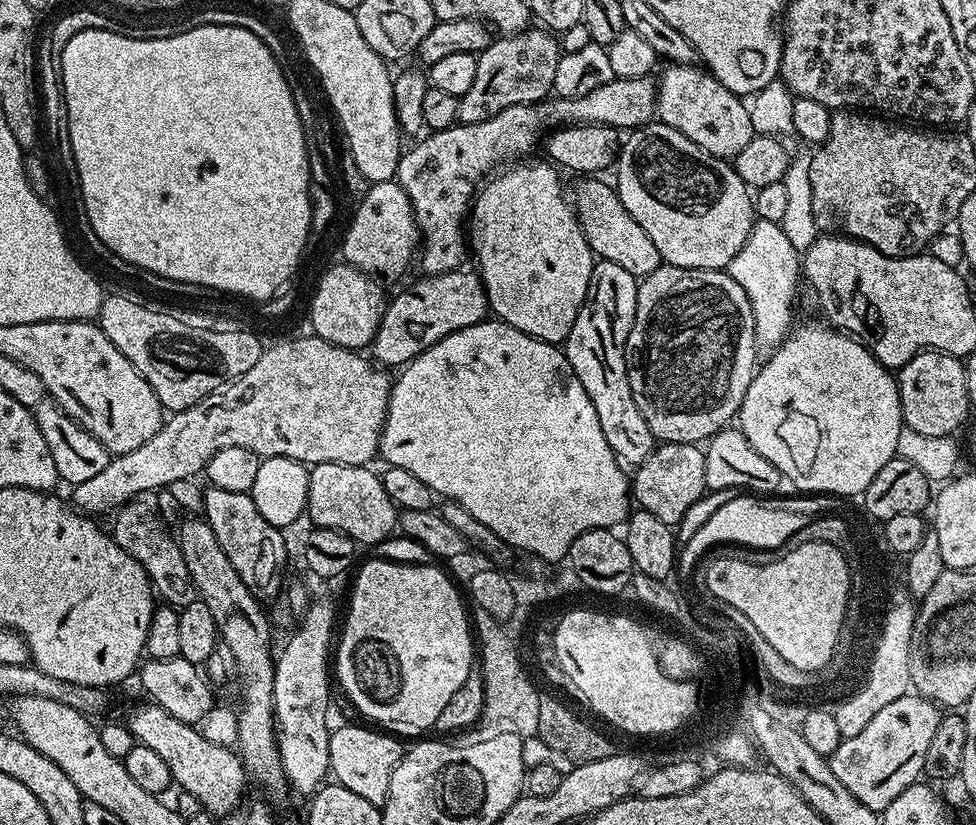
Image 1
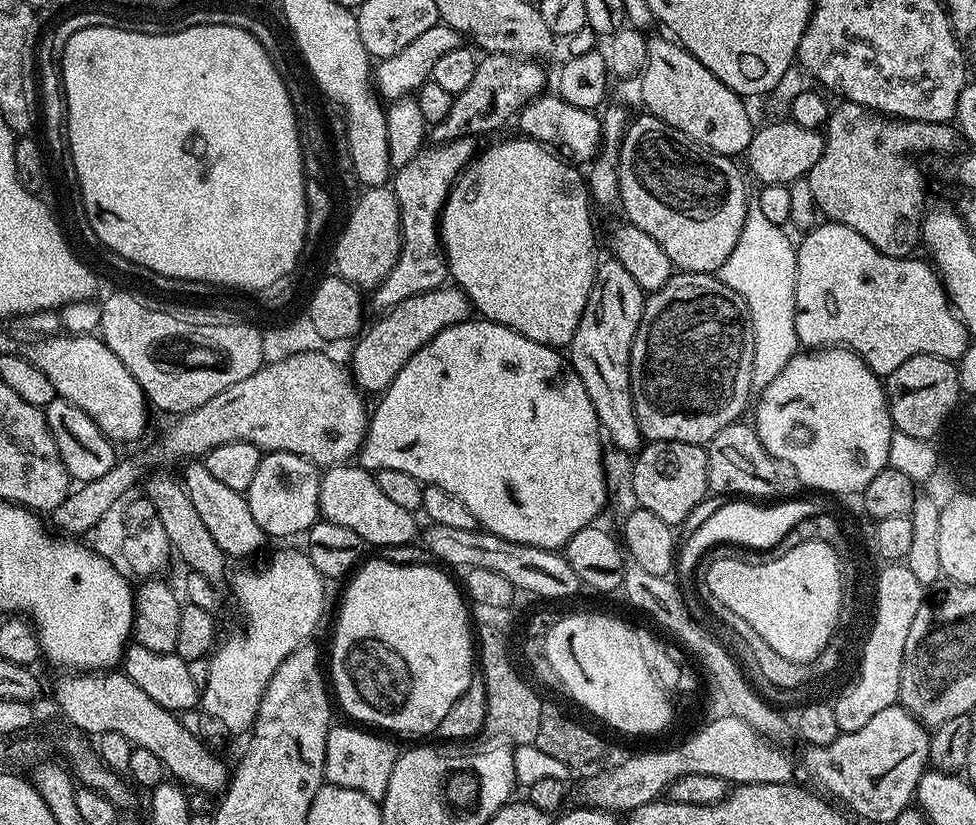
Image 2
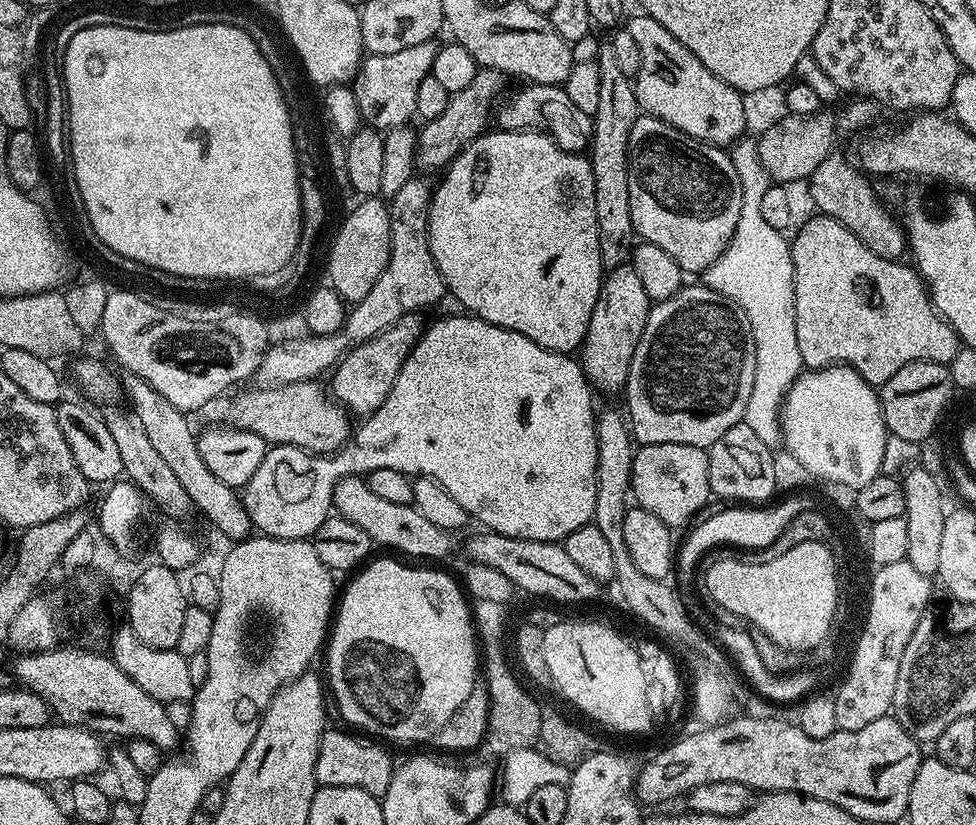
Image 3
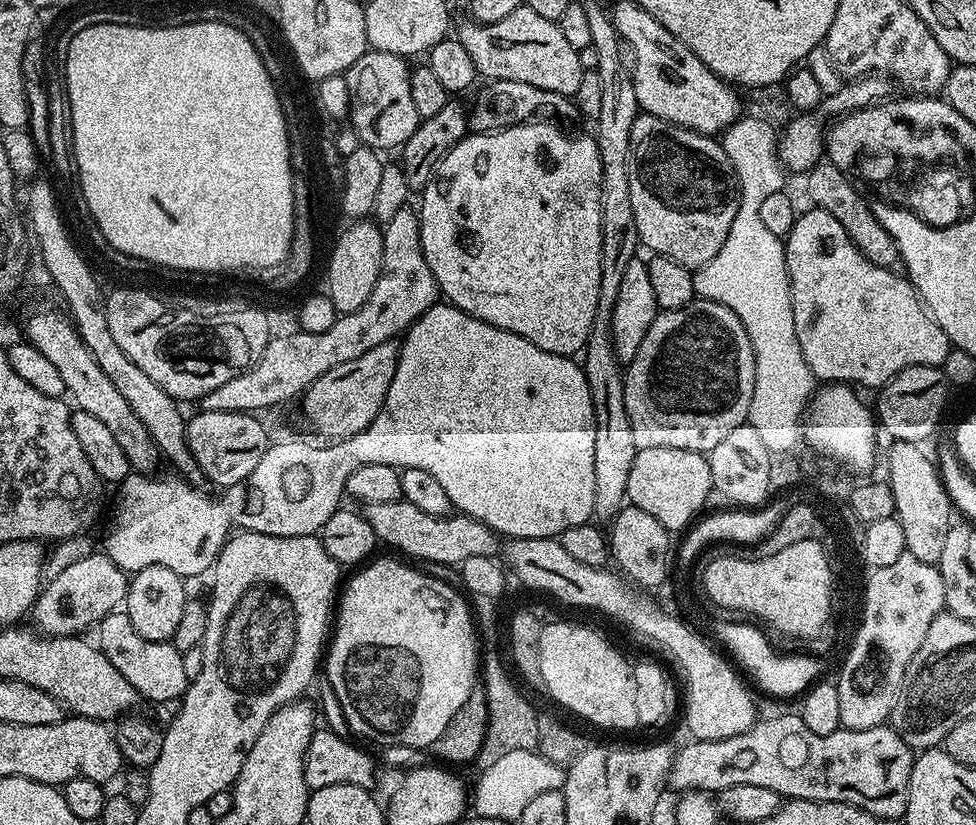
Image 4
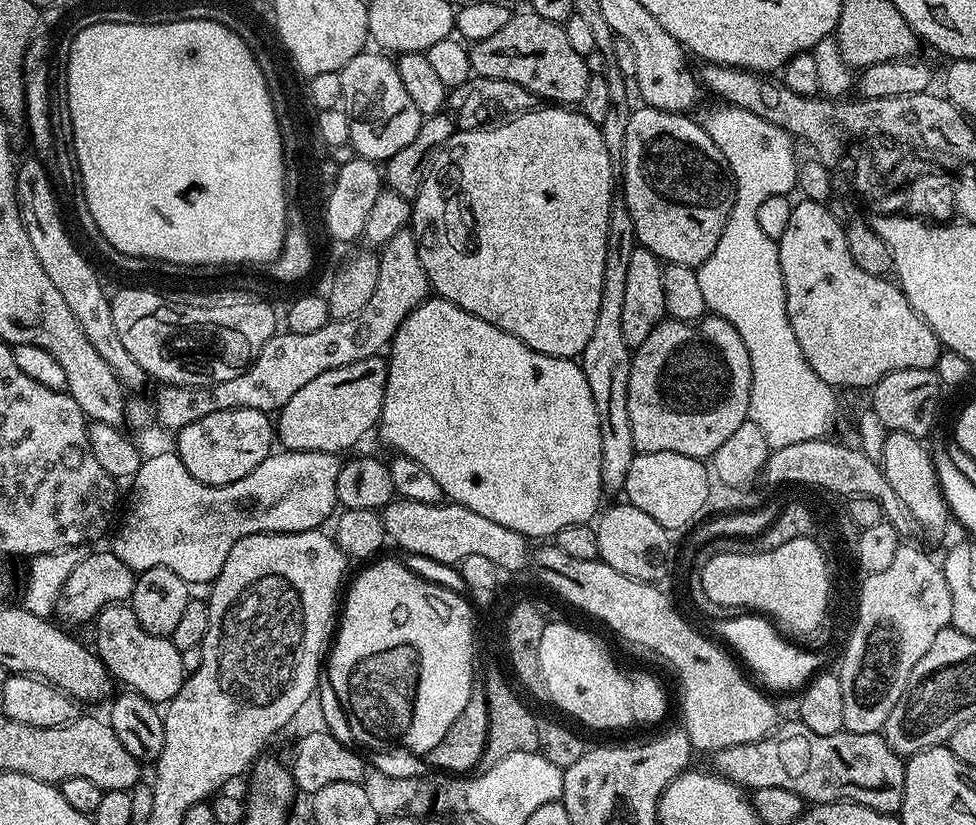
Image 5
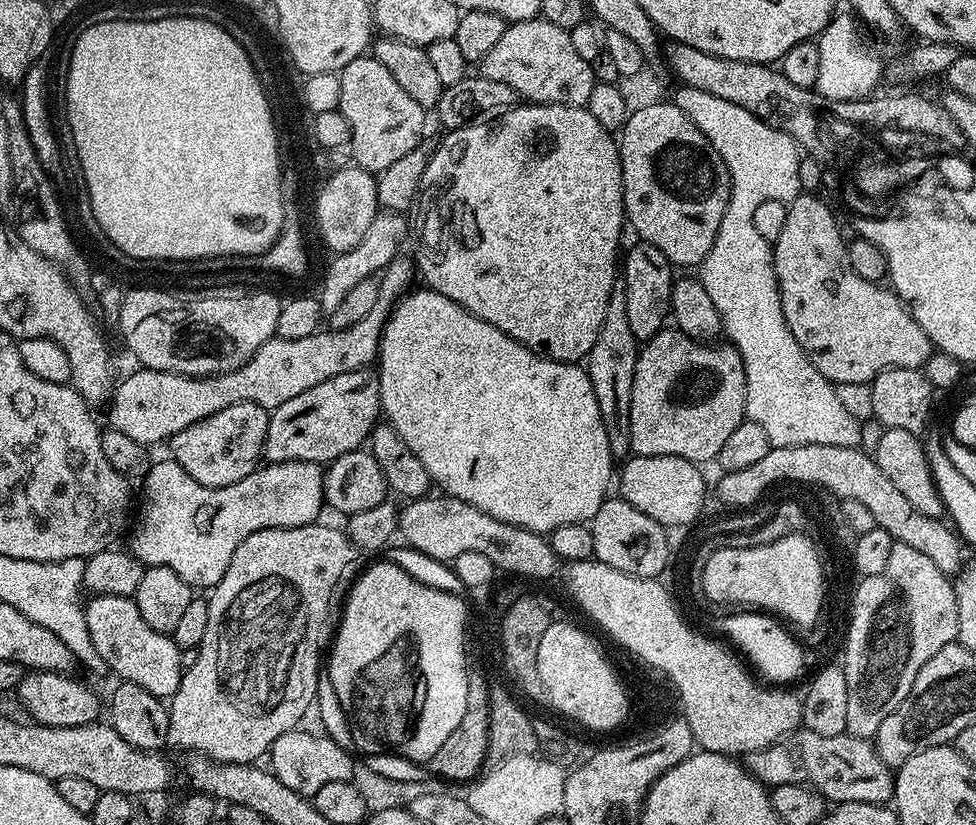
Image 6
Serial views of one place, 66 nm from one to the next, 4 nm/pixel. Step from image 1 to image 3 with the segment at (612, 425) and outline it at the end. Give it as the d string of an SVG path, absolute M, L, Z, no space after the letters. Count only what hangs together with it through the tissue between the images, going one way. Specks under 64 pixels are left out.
M631 263L613 268L605 275L594 314L590 314L588 333L578 352L584 375L597 393L625 391L634 350L642 338L642 330L646 330L649 307L646 290Z

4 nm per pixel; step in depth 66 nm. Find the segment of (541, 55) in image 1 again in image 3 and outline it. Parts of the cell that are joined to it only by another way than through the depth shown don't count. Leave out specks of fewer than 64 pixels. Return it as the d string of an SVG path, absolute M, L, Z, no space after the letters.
M480 68L474 74L474 82L466 86L466 90L453 92L446 102L446 110L438 114L438 118L423 121L416 138L415 167L421 173L430 172L434 168L443 170L452 163L452 159L472 140L484 135L494 112L494 105L505 95L506 77L493 68Z

